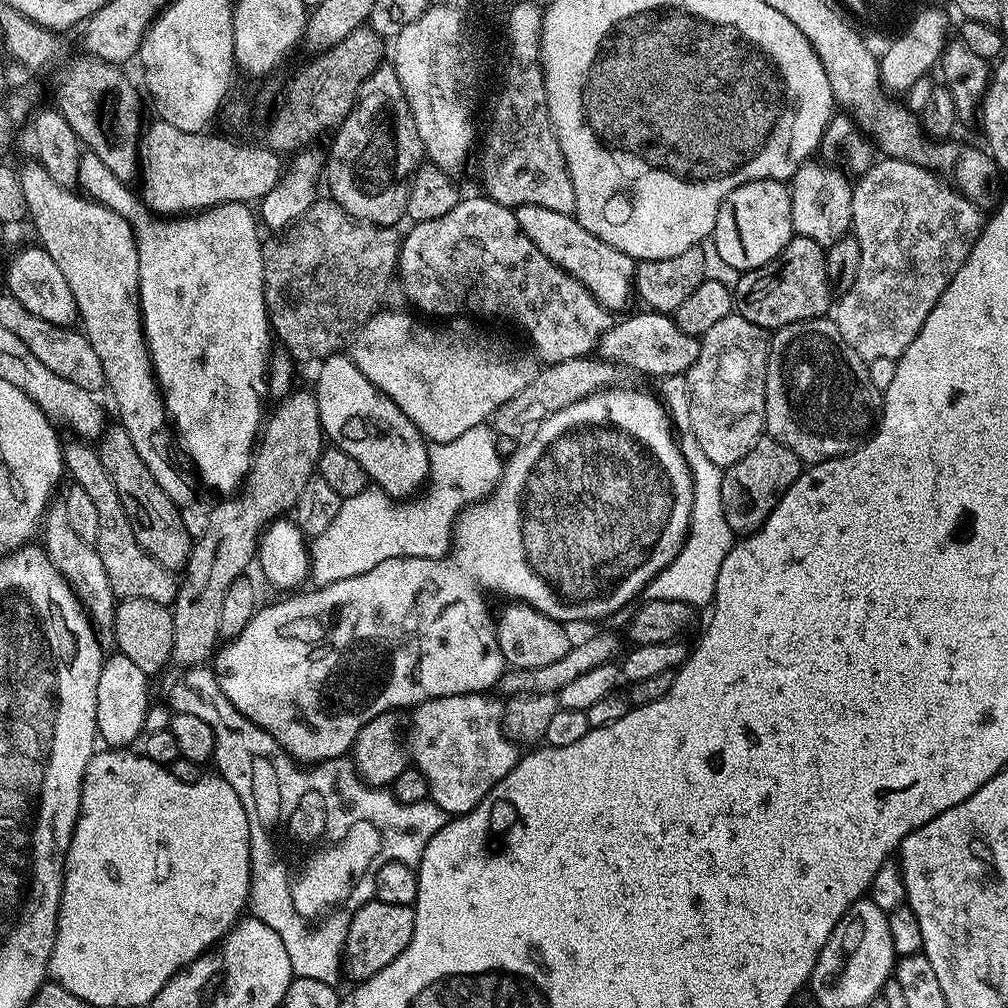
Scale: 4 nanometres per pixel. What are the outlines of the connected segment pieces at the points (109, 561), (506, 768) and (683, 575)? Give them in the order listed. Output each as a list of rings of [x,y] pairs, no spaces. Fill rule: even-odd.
[[[72,438],[72,441],[63,445],[64,466],[67,475],[72,484],[82,486],[82,490],[86,490],[86,494],[90,494],[90,499],[94,501],[94,506],[98,509],[98,538],[94,541],[96,552],[102,558],[102,566],[106,566],[106,574],[110,578],[110,586],[116,591],[120,600],[144,598],[150,599],[152,602],[158,602],[164,605],[171,605],[176,599],[178,590],[180,589],[180,580],[177,573],[171,568],[157,562],[147,550],[140,545],[136,537],[136,525],[132,523],[132,518],[127,509],[123,506],[123,500],[118,494],[118,490],[114,484],[114,478],[110,478],[110,470],[106,470],[106,466],[102,464],[102,458],[99,451],[95,447],[92,448],[91,443],[85,442],[80,438]]]
[[[467,692],[461,696],[434,696],[423,700],[411,709],[412,744],[410,740],[410,760],[415,771],[424,775],[428,783],[427,795],[445,814],[459,818],[465,812],[472,812],[488,799],[490,790],[515,766],[518,759],[517,745],[508,739],[504,731],[504,704],[501,701],[487,700],[487,695]]]
[[[698,450],[685,453],[693,474],[693,507],[688,537],[679,554],[651,583],[645,585],[641,599],[650,601],[682,601],[698,608],[715,601],[717,576],[726,554],[733,548],[736,536],[725,518],[722,506],[721,470],[710,458]],[[692,451],[692,452],[691,452]]]

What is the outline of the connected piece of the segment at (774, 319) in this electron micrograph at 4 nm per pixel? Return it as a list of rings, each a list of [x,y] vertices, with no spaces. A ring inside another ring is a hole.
[[[793,235],[771,264],[741,275],[734,289],[734,308],[739,315],[765,330],[785,328],[787,324],[803,320],[819,320],[829,315],[834,300],[828,283],[825,249],[810,238]]]

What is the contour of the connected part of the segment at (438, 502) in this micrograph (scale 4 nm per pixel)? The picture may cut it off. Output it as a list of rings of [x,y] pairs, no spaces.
[[[487,423],[474,426],[466,430],[458,438],[454,438],[445,444],[432,444],[428,450],[428,474],[430,477],[430,488],[432,484],[432,504],[436,507],[436,512],[444,520],[455,521],[469,506],[483,501],[492,495],[496,490],[496,485],[500,482],[502,475],[502,456],[496,449],[496,436],[488,429]]]

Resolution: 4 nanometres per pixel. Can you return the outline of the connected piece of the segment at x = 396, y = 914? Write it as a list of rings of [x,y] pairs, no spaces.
[[[374,898],[369,904],[364,904],[357,910],[355,918],[352,919],[348,927],[348,942],[346,945],[346,972],[353,976],[353,981],[359,982],[369,980],[378,970],[390,966],[402,950],[412,940],[412,935],[416,930],[416,913],[406,904],[388,904],[383,898]]]

